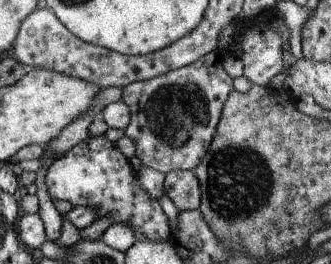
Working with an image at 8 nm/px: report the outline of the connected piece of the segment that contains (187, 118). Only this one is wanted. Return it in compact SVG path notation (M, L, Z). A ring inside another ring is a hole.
M214 49L190 65L147 80L132 82L123 87L120 101L128 106L130 112L130 121L123 132L124 136L133 141L135 156L142 166L167 174L172 170L193 170L198 165L210 145L221 116L223 103L228 94L234 91L232 78L224 72L220 62L222 54L223 51Z

